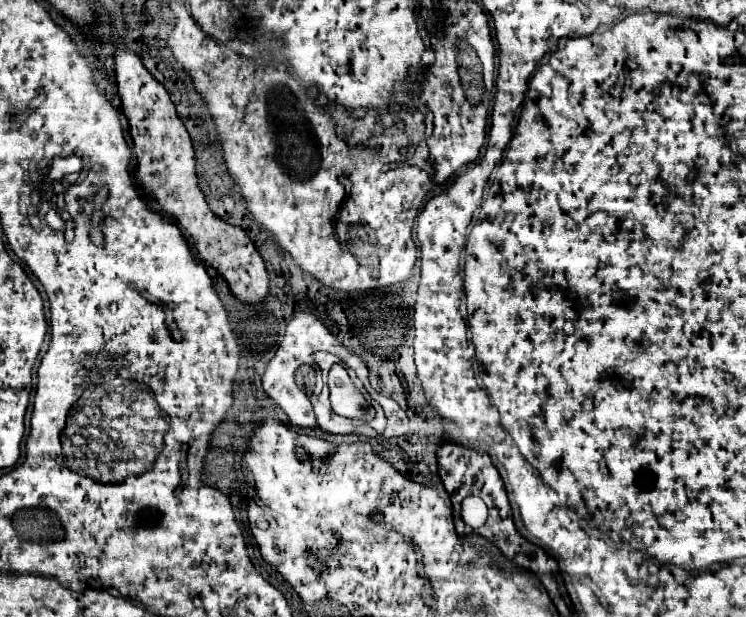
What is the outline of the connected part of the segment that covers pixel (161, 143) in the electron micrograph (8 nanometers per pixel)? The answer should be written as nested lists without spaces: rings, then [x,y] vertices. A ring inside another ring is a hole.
[[[121,48],[115,58],[117,86],[123,102],[123,114],[131,126],[131,138],[137,154],[137,178],[141,186],[163,206],[163,210],[177,220],[181,230],[195,240],[197,254],[203,262],[211,264],[227,280],[231,292],[249,304],[259,304],[267,296],[269,276],[253,242],[239,226],[229,226],[219,220],[207,206],[195,176],[195,154],[189,132],[179,120],[175,106],[165,88],[145,70],[141,60]]]

